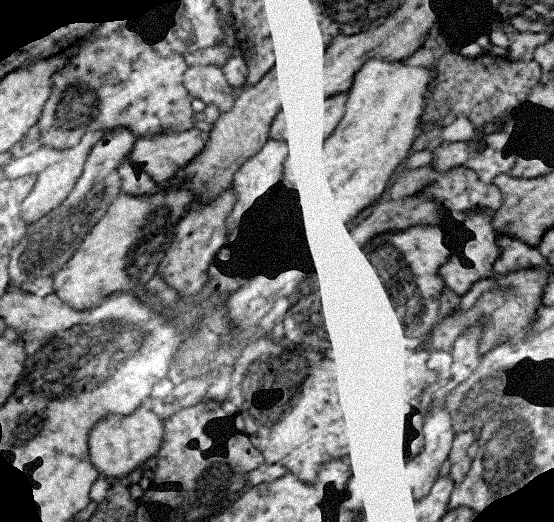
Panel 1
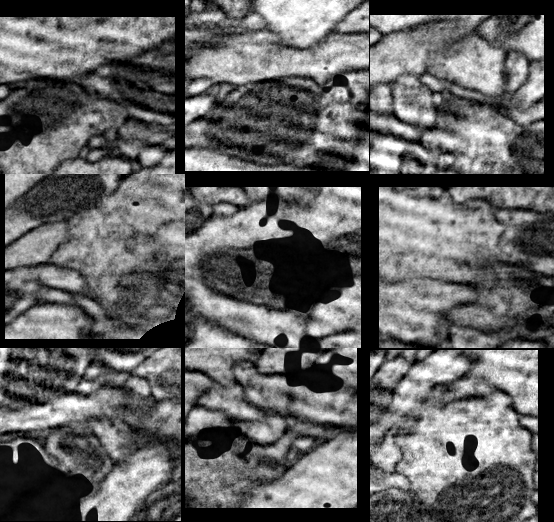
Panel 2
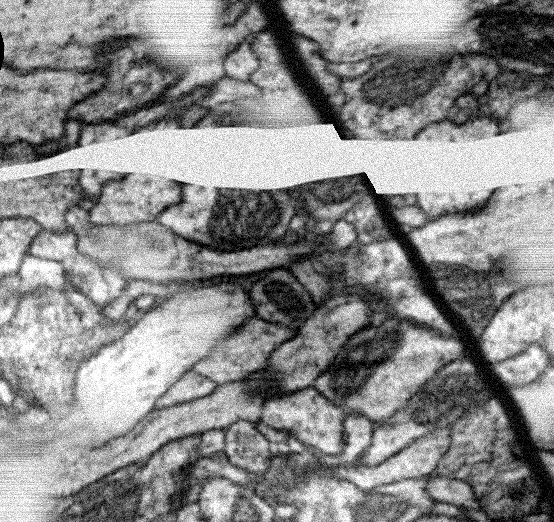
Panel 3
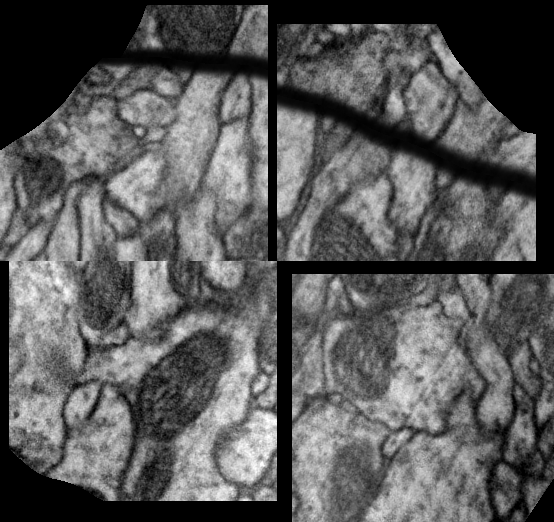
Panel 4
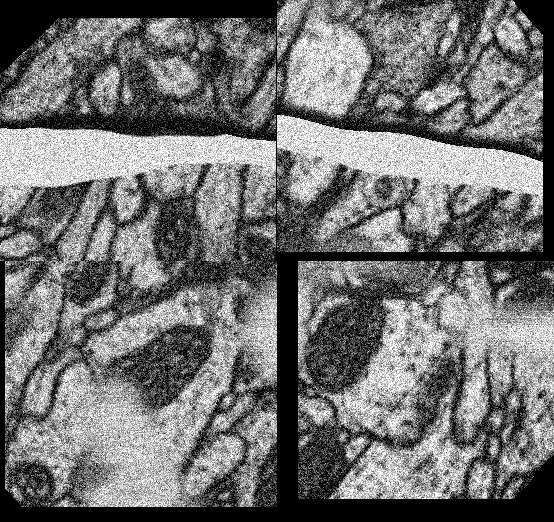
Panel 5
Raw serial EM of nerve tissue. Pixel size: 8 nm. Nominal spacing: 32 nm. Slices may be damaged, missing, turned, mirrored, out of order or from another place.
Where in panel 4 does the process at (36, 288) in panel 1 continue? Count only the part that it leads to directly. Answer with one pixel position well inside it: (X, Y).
(120, 334)

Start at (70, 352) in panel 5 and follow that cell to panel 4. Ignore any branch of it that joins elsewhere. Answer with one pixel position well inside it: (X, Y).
(82, 399)

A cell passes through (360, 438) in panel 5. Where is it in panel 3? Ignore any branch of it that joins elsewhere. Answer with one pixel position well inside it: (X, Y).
(346, 70)

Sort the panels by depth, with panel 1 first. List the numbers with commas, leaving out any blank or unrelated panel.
1, 4, 2, 3, 5

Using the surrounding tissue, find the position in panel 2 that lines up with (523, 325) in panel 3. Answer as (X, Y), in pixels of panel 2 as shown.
(348, 304)

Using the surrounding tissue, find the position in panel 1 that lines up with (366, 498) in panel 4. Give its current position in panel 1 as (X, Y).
(215, 511)

